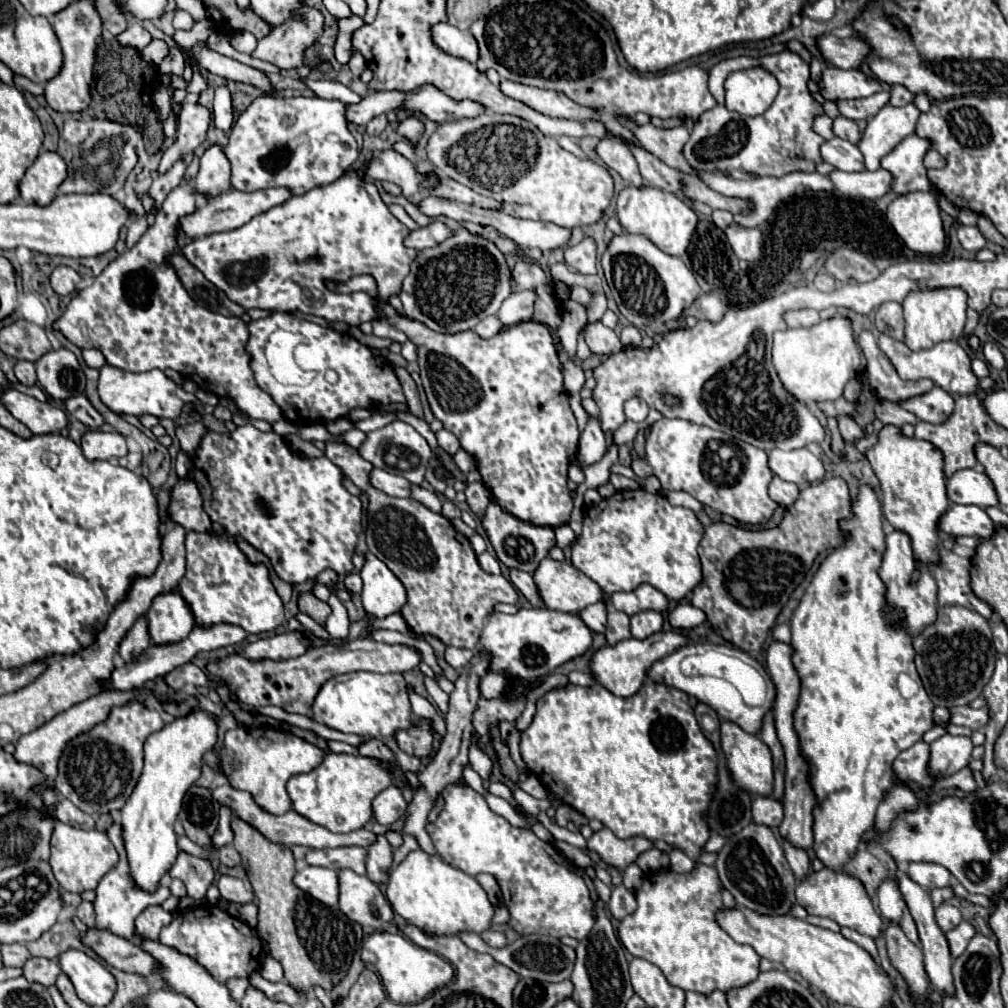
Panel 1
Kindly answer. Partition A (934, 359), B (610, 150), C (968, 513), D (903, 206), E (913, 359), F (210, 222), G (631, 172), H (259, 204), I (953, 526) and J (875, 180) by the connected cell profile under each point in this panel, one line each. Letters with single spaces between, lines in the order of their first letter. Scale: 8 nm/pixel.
A E
B G
C I
D
F H
J

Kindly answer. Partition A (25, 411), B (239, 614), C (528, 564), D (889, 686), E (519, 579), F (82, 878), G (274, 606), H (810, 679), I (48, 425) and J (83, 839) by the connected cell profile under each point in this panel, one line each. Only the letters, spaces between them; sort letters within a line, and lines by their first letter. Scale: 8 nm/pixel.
A I
B G
C
D H
E
F J

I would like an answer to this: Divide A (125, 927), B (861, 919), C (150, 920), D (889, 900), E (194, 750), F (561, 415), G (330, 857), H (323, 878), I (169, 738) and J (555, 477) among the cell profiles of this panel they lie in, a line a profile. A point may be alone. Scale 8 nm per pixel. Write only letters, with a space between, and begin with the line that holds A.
A
B
C
D
E I
F J
G
H

